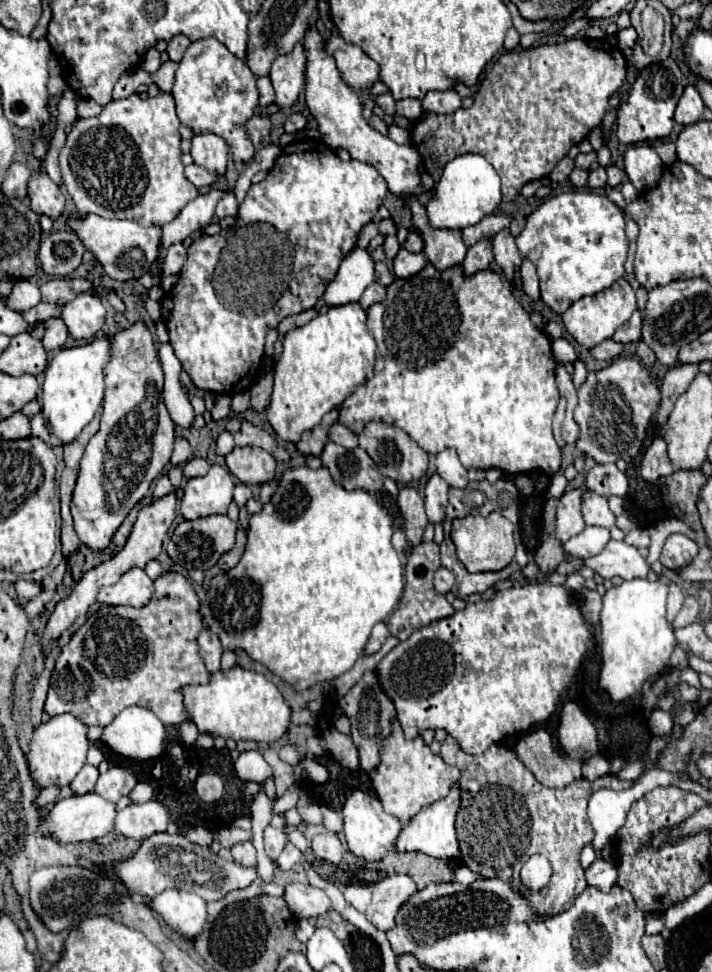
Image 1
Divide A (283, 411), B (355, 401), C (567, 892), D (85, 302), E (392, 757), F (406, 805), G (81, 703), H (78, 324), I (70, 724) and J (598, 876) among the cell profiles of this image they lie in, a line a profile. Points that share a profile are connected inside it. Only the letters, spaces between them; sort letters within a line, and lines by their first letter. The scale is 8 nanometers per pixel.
A
B
C
D H
E F
G
I
J

